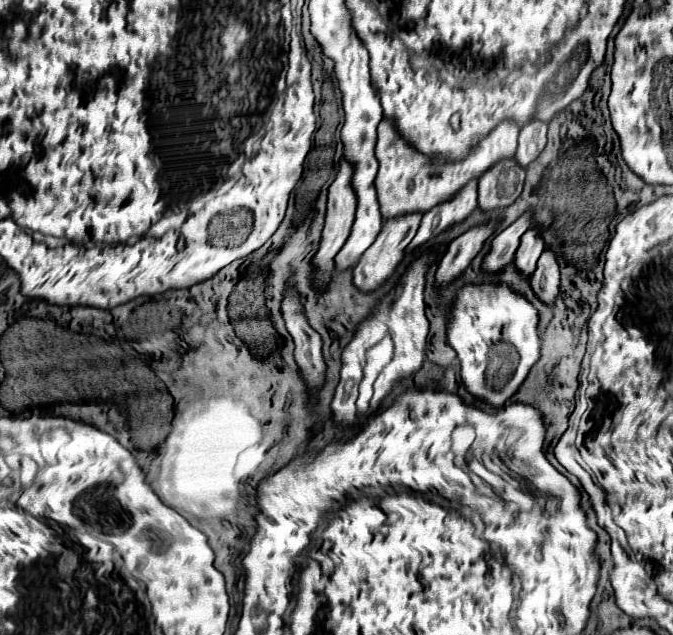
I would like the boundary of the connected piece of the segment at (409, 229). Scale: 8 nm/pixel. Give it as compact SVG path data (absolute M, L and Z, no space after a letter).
M403 214L403 218L391 218L391 222L383 222L379 236L375 238L375 242L361 254L355 270L353 270L353 282L359 290L363 292L371 292L375 288L379 288L397 268L397 264L403 258L403 250L409 246L409 242L413 240L417 228L421 222L421 214Z

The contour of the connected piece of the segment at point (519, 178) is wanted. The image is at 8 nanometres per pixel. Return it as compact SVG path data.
M515 158L497 162L483 178L479 178L479 206L483 210L493 210L513 204L523 190L523 180L525 170Z

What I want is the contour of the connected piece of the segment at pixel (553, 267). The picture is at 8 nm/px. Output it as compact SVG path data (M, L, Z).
M547 248L537 262L537 270L531 278L533 290L545 300L553 302L559 294L559 262L557 262L557 248Z

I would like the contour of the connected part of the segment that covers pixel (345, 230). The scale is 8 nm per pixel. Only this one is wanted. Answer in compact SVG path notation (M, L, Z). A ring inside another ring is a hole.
M343 156L339 160L337 166L337 176L329 186L329 194L327 194L327 216L325 216L325 228L323 228L323 240L321 240L321 248L317 250L313 262L319 268L319 276L317 276L317 284L325 286L329 282L329 274L333 270L333 258L335 254L343 248L343 242L347 240L347 234L351 232L353 226L353 218L355 218L355 206L357 206L357 198L351 186L351 178L353 178L353 164L347 162Z

